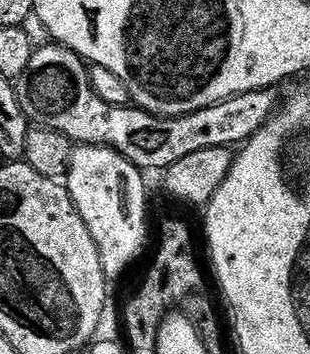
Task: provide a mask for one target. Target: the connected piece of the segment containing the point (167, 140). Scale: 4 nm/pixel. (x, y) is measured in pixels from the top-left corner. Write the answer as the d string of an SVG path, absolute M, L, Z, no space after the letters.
M57 46L46 58L45 64L49 68L43 69L29 88L28 111L41 119L38 121L57 129L77 144L103 144L121 152L142 170L164 170L177 160L196 157L202 148L233 146L236 140L244 142L265 125L278 107L276 91L262 90L234 96L232 100L225 100L222 104L213 104L209 108L176 118L154 116L151 112L142 112L137 106L116 108L97 97L99 92L96 87L81 88L86 77L81 76L81 72L69 72L69 92L64 94L66 68L76 58L77 53L64 46Z

